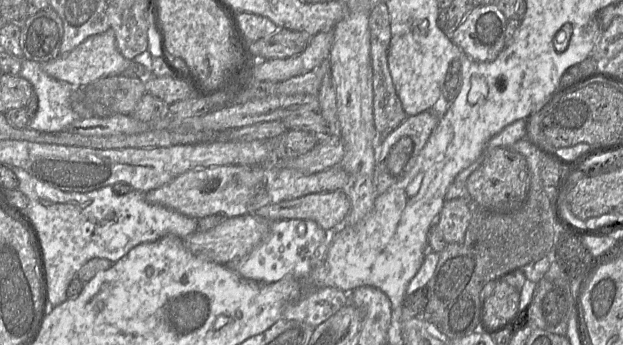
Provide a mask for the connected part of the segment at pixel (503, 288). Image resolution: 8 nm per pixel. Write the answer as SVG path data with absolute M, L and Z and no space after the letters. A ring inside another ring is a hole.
M502 280L487 283L481 291L481 328L508 325L519 313L520 290Z

